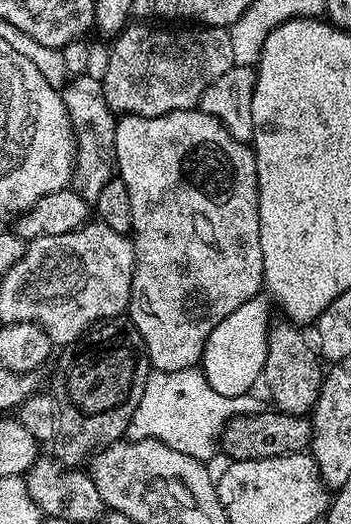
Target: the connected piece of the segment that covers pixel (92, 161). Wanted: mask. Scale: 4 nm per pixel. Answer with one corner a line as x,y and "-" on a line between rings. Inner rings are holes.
90,73
74,75
66,87
60,91
60,96
65,102
67,117
75,134
75,164
71,174
70,187
89,202
93,202
100,196
105,184
114,179
117,170
115,167
115,125
117,120
108,103
105,102
102,79
96,75
95,77

